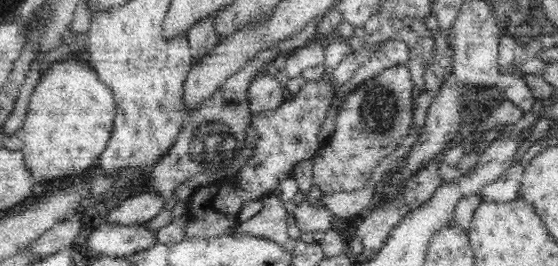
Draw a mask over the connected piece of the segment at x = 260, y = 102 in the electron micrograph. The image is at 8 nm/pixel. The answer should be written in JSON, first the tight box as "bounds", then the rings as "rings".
{"bounds":[248,70,284,112],"rings":[[[267,70],[252,80],[248,88],[248,101],[252,112],[270,112],[284,102],[284,92],[278,80]]]}

